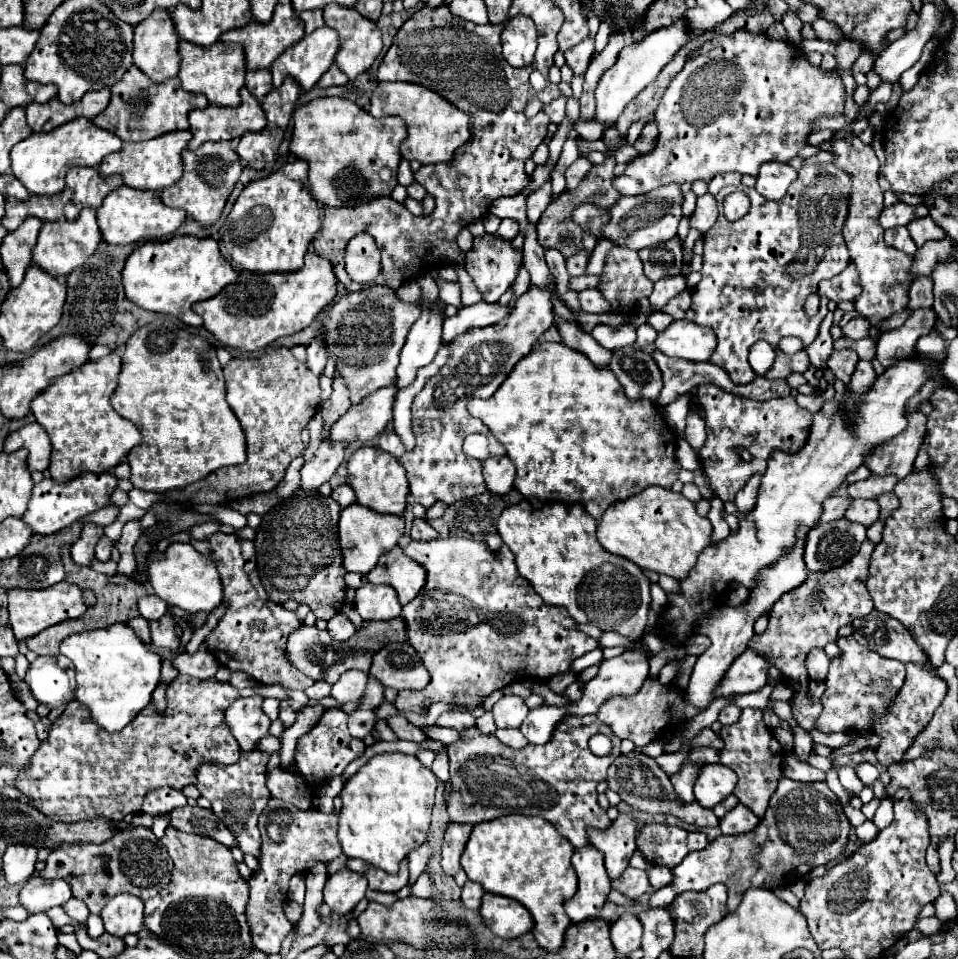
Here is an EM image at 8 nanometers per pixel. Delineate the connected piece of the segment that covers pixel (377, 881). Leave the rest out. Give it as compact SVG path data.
M407 858L403 859L402 863L400 863L400 871L396 875L390 875L386 871L378 869L378 867L370 867L368 863L364 863L364 867L360 871L368 879L370 889L396 893L396 891L400 891L408 883L408 862Z

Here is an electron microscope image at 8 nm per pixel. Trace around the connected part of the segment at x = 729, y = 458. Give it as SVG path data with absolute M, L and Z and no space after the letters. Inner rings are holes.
M702 383L702 387L696 389L696 397L704 409L708 431L706 445L700 451L700 463L710 479L714 495L722 501L732 501L738 489L742 489L750 479L750 475L766 471L766 461L774 449L798 451L798 447L802 447L808 437L812 413L802 409L792 395L760 403L730 395L712 383ZM740 449L748 449L752 461L744 461L738 453Z

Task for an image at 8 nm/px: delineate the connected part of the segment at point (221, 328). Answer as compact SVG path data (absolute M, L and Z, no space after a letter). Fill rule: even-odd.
M308 253L304 267L294 275L286 273L248 273L242 271L238 279L226 285L208 301L194 303L194 311L204 319L204 327L228 349L260 351L274 339L292 335L312 323L312 319L334 299L336 277L332 265Z

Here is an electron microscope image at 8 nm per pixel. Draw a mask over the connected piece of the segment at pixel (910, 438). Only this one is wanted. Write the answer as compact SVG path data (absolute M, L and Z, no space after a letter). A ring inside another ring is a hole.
M908 413L908 427L902 435L882 443L870 455L866 455L866 467L876 475L896 475L898 479L906 477L912 471L916 453L926 435L926 415L924 413Z

